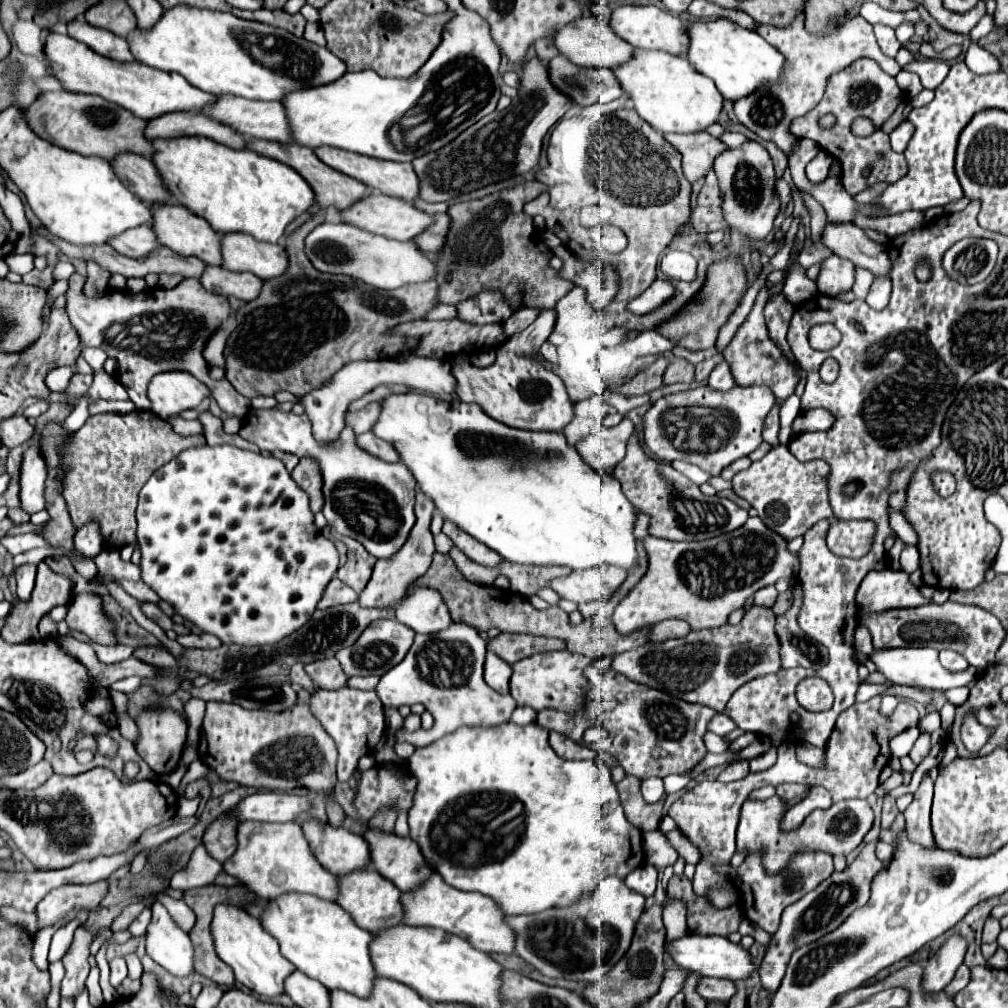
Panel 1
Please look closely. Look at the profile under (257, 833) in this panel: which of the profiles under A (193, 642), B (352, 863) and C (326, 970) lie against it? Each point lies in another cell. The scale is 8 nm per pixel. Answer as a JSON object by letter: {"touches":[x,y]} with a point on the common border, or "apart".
{"A":"apart","B":{"touches":[313,853]},"C":{"touches":[305,893]}}

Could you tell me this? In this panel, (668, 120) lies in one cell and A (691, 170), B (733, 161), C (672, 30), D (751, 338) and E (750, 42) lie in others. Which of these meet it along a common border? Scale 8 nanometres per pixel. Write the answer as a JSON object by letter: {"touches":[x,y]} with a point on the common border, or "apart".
{"A":{"touches":[684,133]},"B":"apart","C":{"touches":[661,50]},"D":"apart","E":{"touches":[705,76]}}

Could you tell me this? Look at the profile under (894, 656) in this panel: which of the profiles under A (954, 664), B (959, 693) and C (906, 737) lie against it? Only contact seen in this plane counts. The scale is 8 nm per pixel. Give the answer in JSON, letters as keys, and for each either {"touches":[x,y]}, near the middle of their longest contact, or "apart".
{"A":{"touches":[946,668]},"B":{"touches":[956,686]},"C":"apart"}

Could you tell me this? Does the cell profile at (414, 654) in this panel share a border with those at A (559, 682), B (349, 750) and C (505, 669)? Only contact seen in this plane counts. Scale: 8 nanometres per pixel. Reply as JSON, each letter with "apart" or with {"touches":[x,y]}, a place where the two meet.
{"A":{"touches":[513,698]},"B":{"touches":[378,697]},"C":{"touches":[485,680]}}

